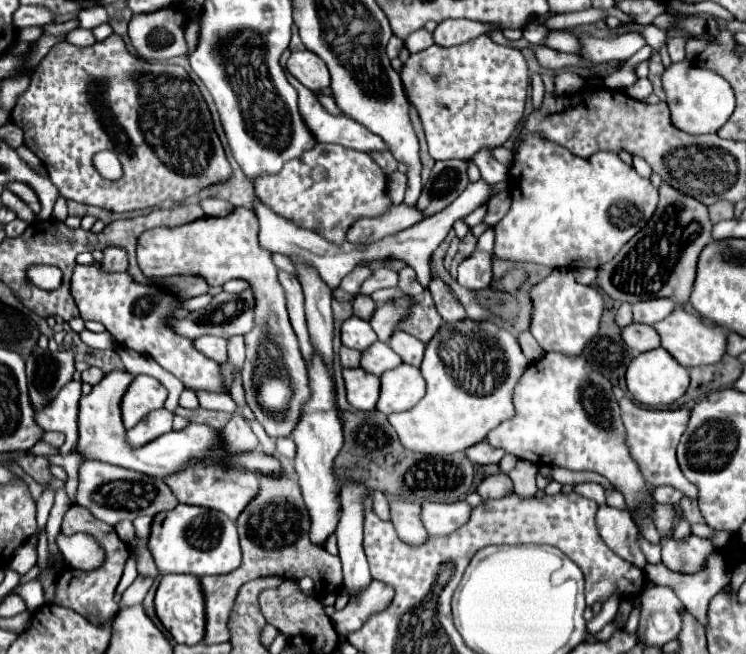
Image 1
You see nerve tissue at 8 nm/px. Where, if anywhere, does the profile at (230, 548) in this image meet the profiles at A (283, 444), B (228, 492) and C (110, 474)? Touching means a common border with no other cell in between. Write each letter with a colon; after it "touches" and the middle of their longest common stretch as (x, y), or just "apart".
A: apart
B: touches (209, 507)
C: touches (166, 510)

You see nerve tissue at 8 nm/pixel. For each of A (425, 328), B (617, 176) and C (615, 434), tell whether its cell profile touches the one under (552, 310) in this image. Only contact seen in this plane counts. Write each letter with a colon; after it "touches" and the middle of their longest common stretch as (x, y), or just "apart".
A: apart
B: touches (562, 268)
C: touches (562, 354)

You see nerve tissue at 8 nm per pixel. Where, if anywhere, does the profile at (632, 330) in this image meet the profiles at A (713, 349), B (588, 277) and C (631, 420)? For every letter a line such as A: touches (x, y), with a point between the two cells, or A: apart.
A: touches (658, 335)
B: apart
C: apart

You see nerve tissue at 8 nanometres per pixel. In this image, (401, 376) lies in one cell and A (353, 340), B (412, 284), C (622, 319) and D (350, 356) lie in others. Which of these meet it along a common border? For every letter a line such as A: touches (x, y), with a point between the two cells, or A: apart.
A: apart
B: apart
C: apart
D: apart

